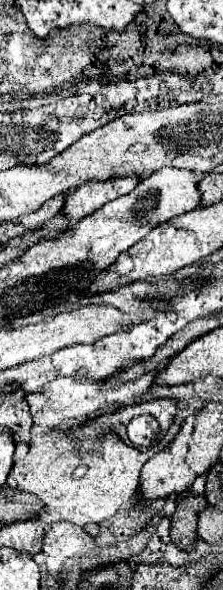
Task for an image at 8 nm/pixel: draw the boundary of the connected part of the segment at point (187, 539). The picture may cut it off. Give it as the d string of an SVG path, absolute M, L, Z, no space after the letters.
M191 490L183 492L177 500L177 510L171 516L171 540L183 548L193 550L197 542L197 514L205 508L205 496L193 494Z

